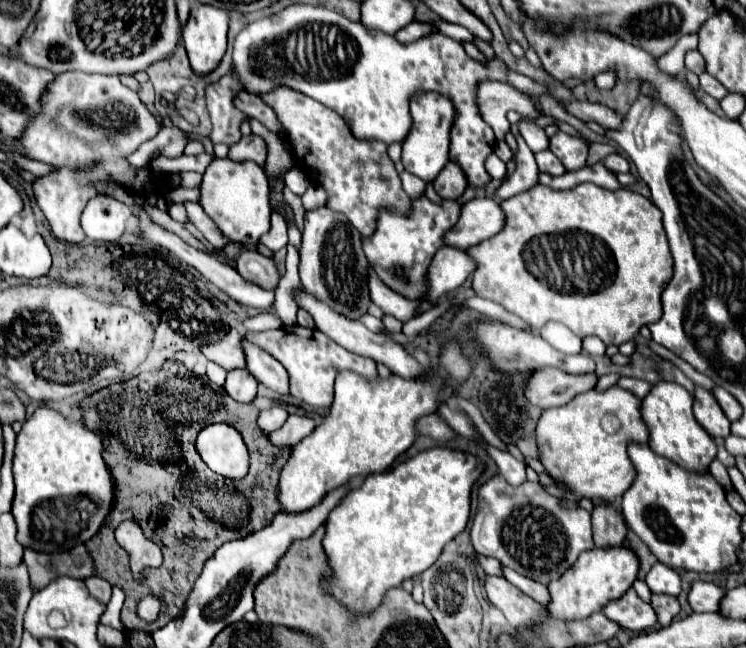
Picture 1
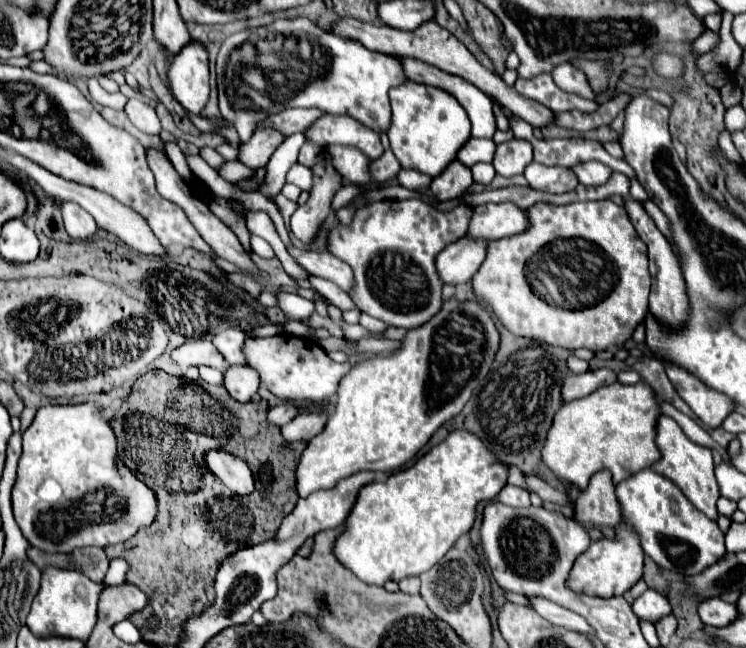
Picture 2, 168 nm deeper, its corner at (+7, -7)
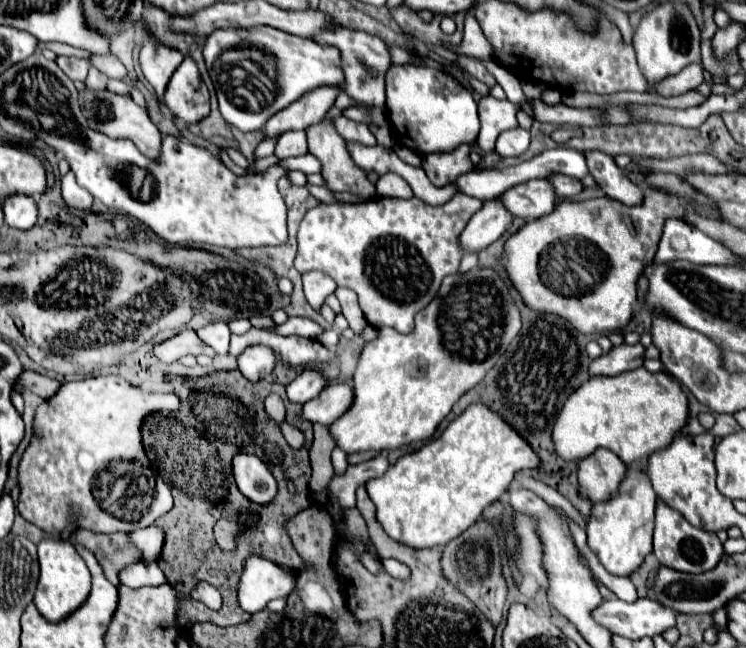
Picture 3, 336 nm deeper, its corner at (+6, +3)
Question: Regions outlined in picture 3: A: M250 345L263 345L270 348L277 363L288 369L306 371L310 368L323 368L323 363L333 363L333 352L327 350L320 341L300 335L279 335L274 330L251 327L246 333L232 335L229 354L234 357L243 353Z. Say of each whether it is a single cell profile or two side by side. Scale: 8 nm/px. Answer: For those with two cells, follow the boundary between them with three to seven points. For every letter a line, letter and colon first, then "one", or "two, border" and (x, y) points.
A: one

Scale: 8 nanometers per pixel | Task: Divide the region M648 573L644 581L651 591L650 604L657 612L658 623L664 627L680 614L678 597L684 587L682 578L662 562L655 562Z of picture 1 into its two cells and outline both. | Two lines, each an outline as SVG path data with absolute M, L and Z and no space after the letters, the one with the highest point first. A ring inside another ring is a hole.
M655 562L648 573L644 581L649 585L650 591L679 597L684 585L674 568Z
M651 591L650 604L657 612L658 623L661 627L667 626L680 614L678 597Z

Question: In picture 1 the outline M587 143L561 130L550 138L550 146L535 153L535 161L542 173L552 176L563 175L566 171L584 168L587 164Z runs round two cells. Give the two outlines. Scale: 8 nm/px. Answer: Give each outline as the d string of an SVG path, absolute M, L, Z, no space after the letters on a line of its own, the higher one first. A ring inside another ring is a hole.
M558 130L550 138L548 150L557 156L557 159L565 166L566 171L575 171L584 168L587 164L587 143L579 137L571 136L561 130Z
M546 149L534 154L535 161L537 161L538 168L542 173L547 173L552 176L563 175L566 172L566 168L561 163L557 156L554 156L553 152Z

